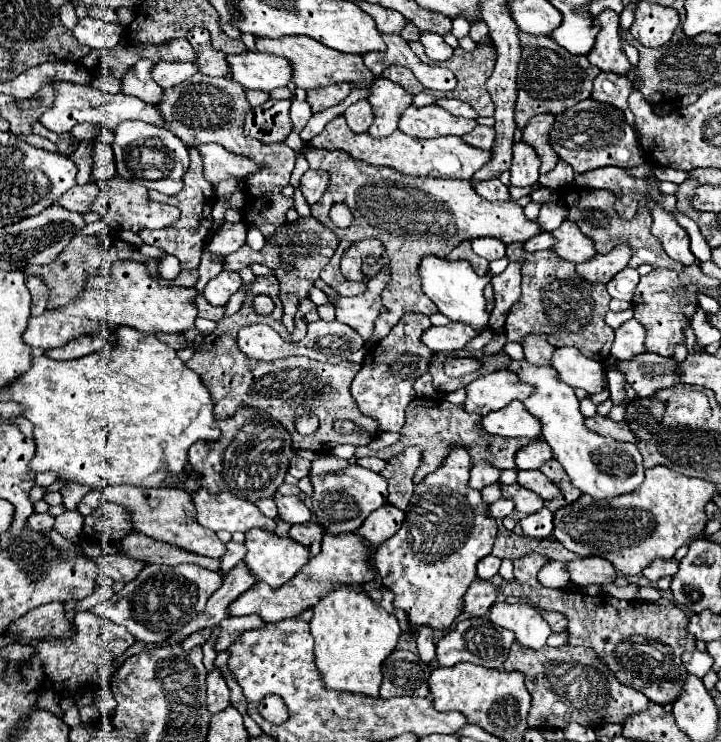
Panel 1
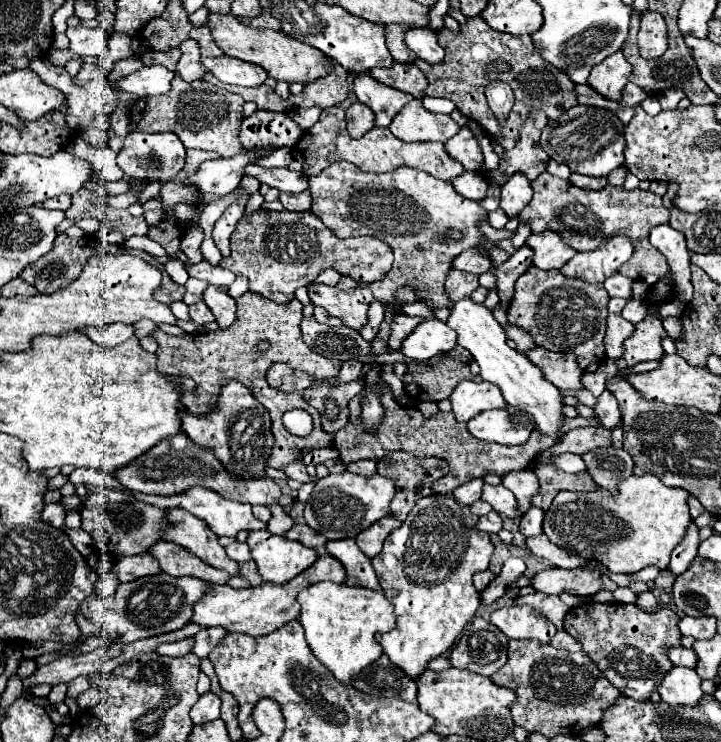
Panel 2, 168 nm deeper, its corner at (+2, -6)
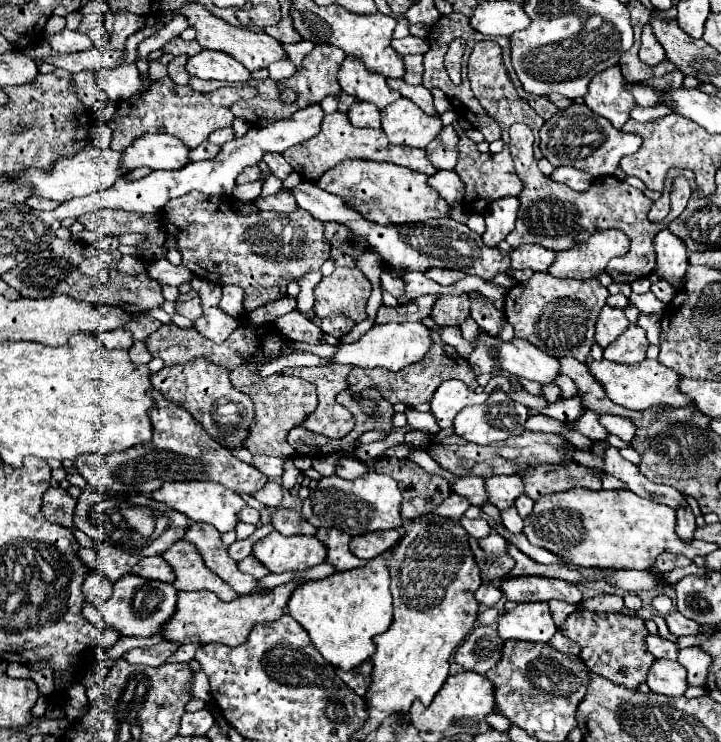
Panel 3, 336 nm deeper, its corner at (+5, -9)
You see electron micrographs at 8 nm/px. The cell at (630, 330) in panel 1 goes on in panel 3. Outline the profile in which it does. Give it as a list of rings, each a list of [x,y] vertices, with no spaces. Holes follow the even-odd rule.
[[[604,306],[598,320],[596,320],[596,342],[606,348],[610,342],[614,342],[626,328],[630,326],[626,314],[622,308]]]

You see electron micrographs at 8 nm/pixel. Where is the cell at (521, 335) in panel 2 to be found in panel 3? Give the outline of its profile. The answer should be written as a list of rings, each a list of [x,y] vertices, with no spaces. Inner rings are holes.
[[[470,296],[470,318],[474,318],[482,330],[494,336],[498,336],[500,324],[504,322],[504,314],[498,312],[492,302],[484,302],[478,296]]]

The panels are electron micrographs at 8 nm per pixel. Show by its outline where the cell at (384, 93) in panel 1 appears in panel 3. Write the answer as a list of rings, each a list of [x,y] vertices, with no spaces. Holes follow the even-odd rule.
[[[344,58],[338,70],[340,88],[346,94],[356,96],[358,100],[374,102],[380,110],[400,98],[396,90],[390,90],[386,78],[382,74],[370,74],[364,62],[356,62],[354,58]]]

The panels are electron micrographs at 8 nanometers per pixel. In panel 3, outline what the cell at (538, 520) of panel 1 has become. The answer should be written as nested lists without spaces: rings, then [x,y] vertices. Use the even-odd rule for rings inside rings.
[[[522,494],[520,498],[516,498],[514,506],[518,508],[518,514],[520,514],[520,518],[526,518],[526,516],[532,512],[532,506],[534,506],[534,502],[532,502],[532,500],[530,500],[526,494]]]

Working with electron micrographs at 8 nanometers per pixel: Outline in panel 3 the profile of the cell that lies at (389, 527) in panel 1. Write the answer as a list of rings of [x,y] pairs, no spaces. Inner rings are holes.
[[[380,530],[372,534],[360,534],[350,540],[350,550],[360,560],[372,560],[392,548],[400,538],[398,530]]]

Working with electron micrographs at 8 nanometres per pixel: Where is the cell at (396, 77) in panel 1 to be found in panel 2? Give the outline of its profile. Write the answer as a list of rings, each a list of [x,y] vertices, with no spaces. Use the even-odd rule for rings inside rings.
[[[471,17],[467,21],[467,25],[461,25],[459,35],[451,35],[451,31],[445,27],[443,31],[437,33],[437,37],[439,37],[439,45],[445,49],[445,59],[439,65],[429,65],[423,59],[415,59],[415,65],[429,79],[429,87],[425,89],[425,95],[451,99],[463,115],[477,121],[491,137],[497,137],[499,123],[495,121],[487,101],[481,99],[481,95],[489,81],[493,81],[493,79],[507,81],[515,93],[515,105],[513,105],[509,119],[505,121],[507,125],[501,135],[503,149],[515,147],[515,141],[519,139],[519,127],[523,125],[523,119],[527,119],[527,113],[531,113],[533,109],[541,109],[551,121],[555,121],[555,119],[559,119],[559,115],[563,115],[563,111],[579,105],[579,101],[575,99],[575,83],[571,83],[569,75],[563,75],[563,71],[559,71],[557,67],[551,67],[551,63],[547,63],[539,55],[537,47],[533,47],[533,43],[531,43],[529,35],[515,37],[509,33],[501,33],[501,31],[487,27],[487,23],[483,23],[483,19]],[[495,59],[503,59],[505,63],[509,63],[509,71],[491,71],[489,73],[487,67]]]

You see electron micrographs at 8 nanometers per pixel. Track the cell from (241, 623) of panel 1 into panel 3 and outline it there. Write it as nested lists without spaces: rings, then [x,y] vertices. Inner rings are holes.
[[[184,644],[172,654],[172,658],[168,658],[168,662],[190,662],[194,658],[196,648],[198,648],[198,644]]]

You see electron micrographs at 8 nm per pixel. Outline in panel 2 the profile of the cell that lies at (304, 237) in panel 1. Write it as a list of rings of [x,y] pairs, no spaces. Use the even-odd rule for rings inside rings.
[[[257,211],[251,219],[241,219],[237,223],[231,235],[231,257],[223,259],[219,265],[235,275],[245,275],[251,291],[275,303],[289,303],[295,299],[299,287],[313,283],[325,269],[335,269],[341,275],[355,275],[357,269],[359,283],[379,281],[387,271],[391,271],[393,251],[377,237],[339,239],[323,227],[311,211],[271,211],[267,215]],[[353,253],[357,253],[357,257]]]

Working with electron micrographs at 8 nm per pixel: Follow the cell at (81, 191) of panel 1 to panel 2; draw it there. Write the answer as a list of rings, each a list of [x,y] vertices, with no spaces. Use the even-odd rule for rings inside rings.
[[[59,195],[59,197],[55,197],[55,199],[47,199],[47,201],[43,203],[43,207],[45,207],[45,209],[67,211],[67,209],[71,207],[71,203],[73,203],[73,197],[69,197],[69,195]]]

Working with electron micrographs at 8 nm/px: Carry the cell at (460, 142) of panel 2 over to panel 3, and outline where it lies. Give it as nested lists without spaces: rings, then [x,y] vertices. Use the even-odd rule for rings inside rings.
[[[444,126],[440,134],[426,146],[428,160],[438,170],[452,170],[458,160],[458,134],[452,126]]]

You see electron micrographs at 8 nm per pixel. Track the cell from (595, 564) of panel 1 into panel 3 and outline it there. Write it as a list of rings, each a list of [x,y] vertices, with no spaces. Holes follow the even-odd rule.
[[[508,576],[502,580],[500,590],[508,600],[516,602],[550,602],[550,600],[564,600],[570,604],[582,602],[582,592],[578,590],[576,584],[556,578]]]

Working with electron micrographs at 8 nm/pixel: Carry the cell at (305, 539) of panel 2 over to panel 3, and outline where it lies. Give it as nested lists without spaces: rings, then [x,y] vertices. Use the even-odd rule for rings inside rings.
[[[288,508],[276,510],[270,518],[270,524],[274,526],[274,530],[278,530],[284,536],[296,536],[296,534],[314,536],[316,534],[316,528],[310,522],[306,522],[298,512]]]

